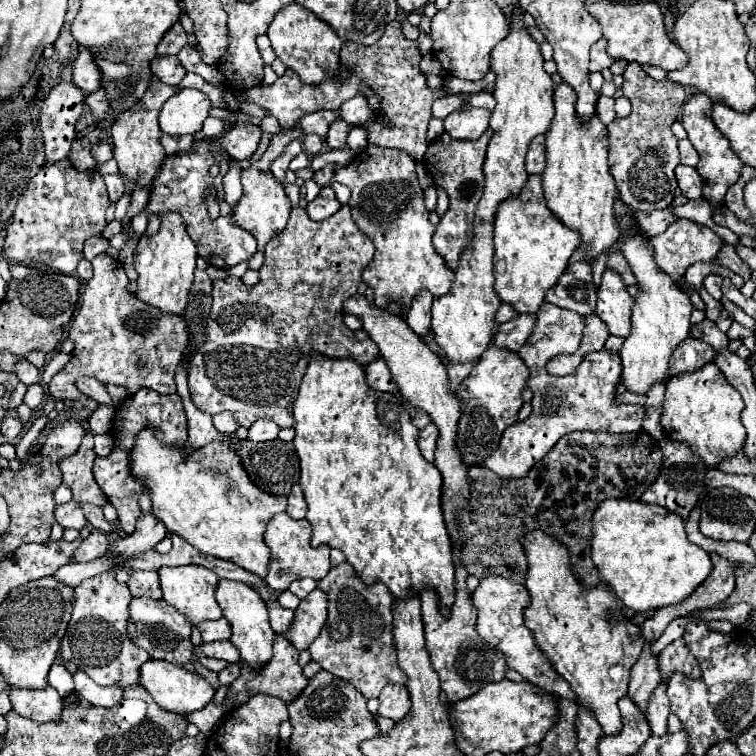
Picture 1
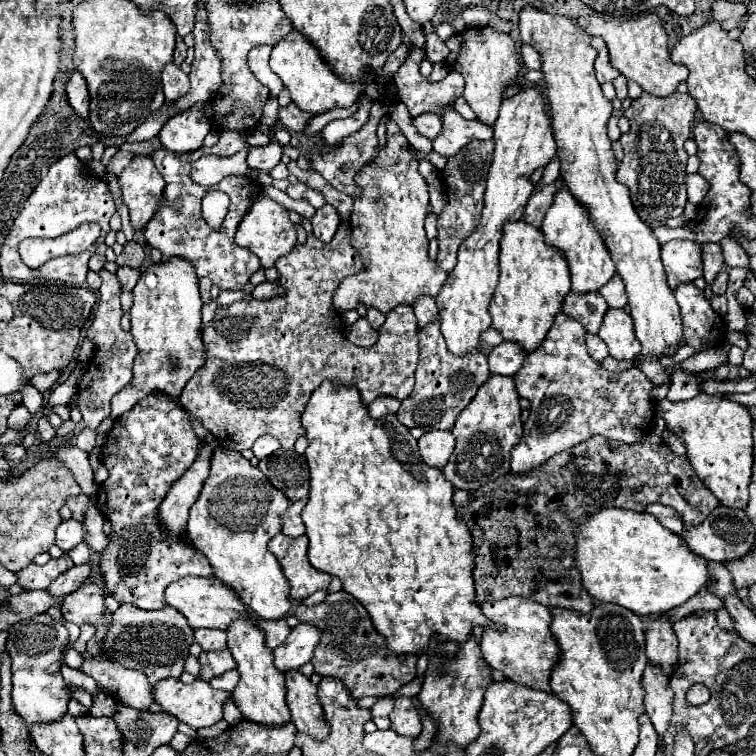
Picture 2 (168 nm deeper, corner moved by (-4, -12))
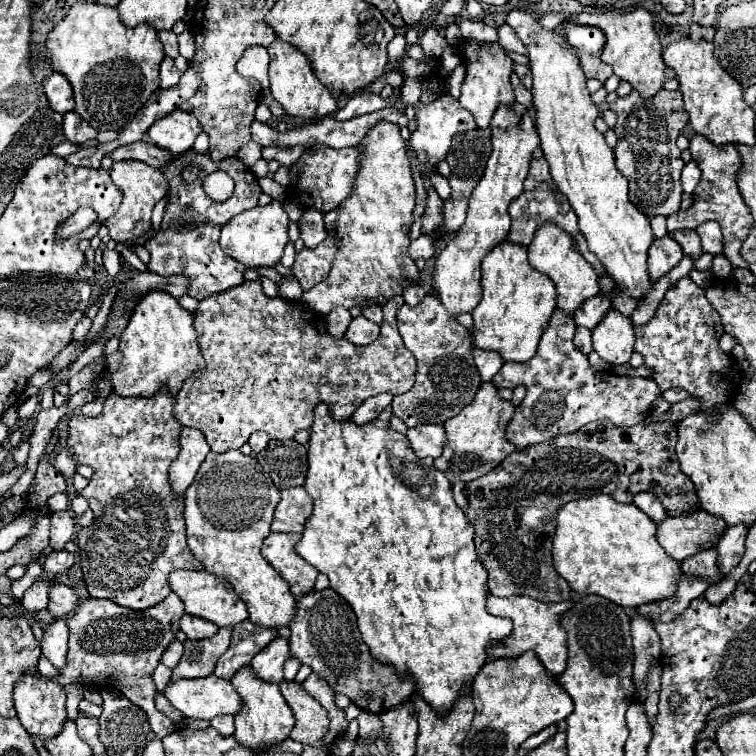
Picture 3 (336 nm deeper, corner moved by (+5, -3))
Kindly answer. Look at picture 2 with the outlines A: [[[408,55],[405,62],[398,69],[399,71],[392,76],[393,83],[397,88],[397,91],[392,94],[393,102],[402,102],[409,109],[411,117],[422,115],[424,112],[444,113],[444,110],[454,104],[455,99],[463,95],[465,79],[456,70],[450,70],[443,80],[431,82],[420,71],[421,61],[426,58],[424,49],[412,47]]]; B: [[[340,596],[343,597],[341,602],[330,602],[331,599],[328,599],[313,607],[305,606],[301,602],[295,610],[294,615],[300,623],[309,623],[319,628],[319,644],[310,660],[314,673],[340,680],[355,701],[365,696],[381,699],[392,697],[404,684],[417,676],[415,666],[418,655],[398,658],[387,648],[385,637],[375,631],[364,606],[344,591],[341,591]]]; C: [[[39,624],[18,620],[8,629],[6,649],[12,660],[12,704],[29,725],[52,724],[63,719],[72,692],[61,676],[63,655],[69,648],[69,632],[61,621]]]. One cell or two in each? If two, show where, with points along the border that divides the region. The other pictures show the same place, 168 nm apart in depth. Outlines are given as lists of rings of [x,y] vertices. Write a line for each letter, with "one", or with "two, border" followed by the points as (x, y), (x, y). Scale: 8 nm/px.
A: one
B: one
C: one

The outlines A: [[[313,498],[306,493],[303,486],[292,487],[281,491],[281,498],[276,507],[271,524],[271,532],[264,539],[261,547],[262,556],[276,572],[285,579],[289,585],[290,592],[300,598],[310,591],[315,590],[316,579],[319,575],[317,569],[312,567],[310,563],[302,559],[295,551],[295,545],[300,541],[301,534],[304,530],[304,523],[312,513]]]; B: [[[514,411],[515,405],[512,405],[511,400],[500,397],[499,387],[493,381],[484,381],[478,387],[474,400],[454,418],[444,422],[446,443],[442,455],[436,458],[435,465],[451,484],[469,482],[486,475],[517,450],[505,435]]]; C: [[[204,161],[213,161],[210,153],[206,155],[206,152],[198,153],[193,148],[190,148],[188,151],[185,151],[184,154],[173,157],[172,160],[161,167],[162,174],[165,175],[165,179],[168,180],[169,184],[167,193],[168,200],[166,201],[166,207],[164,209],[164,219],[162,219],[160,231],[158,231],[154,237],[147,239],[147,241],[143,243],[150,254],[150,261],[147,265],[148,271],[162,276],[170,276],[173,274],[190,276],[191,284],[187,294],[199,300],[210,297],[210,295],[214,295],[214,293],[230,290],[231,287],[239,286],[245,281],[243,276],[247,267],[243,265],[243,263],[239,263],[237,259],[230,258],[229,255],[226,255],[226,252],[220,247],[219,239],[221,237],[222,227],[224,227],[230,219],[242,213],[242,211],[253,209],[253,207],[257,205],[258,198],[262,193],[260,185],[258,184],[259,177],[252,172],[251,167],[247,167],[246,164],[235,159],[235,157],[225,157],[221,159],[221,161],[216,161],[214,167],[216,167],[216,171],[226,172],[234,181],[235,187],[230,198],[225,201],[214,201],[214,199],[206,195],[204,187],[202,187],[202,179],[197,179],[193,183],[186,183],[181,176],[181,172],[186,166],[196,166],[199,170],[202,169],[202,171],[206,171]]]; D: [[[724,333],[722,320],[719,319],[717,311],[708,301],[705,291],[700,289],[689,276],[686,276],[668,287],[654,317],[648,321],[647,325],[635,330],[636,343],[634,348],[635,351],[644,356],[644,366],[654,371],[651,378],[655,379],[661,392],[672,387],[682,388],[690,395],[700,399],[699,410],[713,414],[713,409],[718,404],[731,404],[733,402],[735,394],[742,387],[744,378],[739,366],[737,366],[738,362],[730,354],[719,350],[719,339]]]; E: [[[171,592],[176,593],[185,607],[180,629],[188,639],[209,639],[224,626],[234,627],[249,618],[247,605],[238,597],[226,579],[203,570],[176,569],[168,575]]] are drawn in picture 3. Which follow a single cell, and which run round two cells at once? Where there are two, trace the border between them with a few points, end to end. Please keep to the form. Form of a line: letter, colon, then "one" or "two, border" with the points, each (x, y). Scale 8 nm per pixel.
A: two, border (271, 532), (293, 531), (300, 534)
B: one
C: one
D: one
E: two, border (185, 614), (189, 613), (205, 618), (213, 622), (218, 628)

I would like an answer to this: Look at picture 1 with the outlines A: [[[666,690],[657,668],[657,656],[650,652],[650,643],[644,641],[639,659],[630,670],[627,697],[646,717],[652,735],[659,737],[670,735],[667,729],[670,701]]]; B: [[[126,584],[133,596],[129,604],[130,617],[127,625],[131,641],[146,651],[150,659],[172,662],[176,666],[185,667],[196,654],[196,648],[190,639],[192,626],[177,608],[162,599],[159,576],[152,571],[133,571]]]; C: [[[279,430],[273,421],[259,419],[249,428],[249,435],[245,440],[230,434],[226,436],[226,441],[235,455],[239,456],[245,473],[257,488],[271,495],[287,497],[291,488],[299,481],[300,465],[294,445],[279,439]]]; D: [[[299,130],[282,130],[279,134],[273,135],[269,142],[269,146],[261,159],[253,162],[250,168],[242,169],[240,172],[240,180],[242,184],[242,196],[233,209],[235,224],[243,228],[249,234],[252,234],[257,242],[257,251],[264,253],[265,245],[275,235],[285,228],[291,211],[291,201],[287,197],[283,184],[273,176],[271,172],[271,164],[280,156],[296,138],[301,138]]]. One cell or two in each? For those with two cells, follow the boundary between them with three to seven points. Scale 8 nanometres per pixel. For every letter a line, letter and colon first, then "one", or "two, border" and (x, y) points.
A: two, border (661, 682), (651, 692), (650, 698), (647, 701), (645, 716)
B: two, border (133, 597), (146, 596), (153, 599), (162, 599)
C: two, border (247, 438), (254, 441), (267, 441), (277, 438)
D: one

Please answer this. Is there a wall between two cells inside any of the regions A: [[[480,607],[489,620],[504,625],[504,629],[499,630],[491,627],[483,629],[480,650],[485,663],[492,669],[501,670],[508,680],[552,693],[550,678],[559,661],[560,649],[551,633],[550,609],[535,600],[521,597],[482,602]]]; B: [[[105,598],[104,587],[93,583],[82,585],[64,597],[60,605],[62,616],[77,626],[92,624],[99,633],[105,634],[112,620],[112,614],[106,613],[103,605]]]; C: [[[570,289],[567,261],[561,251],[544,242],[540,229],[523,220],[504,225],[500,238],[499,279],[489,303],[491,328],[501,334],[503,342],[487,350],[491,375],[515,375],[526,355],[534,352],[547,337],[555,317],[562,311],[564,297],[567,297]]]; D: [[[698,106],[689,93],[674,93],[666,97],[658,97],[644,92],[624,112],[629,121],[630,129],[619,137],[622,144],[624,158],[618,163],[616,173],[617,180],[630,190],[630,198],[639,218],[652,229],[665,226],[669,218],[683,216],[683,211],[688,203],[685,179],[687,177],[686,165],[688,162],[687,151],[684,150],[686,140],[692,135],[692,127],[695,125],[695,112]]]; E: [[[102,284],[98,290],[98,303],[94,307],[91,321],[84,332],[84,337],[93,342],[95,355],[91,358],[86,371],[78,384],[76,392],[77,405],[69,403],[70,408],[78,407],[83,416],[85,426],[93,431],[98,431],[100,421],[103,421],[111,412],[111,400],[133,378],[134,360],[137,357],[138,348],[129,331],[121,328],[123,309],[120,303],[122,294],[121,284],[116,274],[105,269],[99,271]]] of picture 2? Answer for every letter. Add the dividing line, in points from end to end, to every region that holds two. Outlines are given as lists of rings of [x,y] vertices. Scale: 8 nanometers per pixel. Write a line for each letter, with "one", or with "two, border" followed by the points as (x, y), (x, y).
A: one
B: one
C: two, border (503, 341), (518, 343), (525, 355)
D: one
E: one

